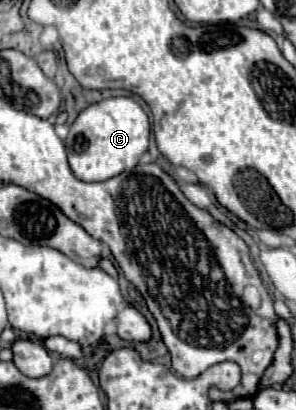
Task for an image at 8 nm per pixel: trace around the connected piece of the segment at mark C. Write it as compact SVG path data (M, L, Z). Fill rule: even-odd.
M129 96L107 98L85 108L71 124L65 148L73 174L83 182L103 182L121 172L133 170L149 146L149 118L145 110Z

